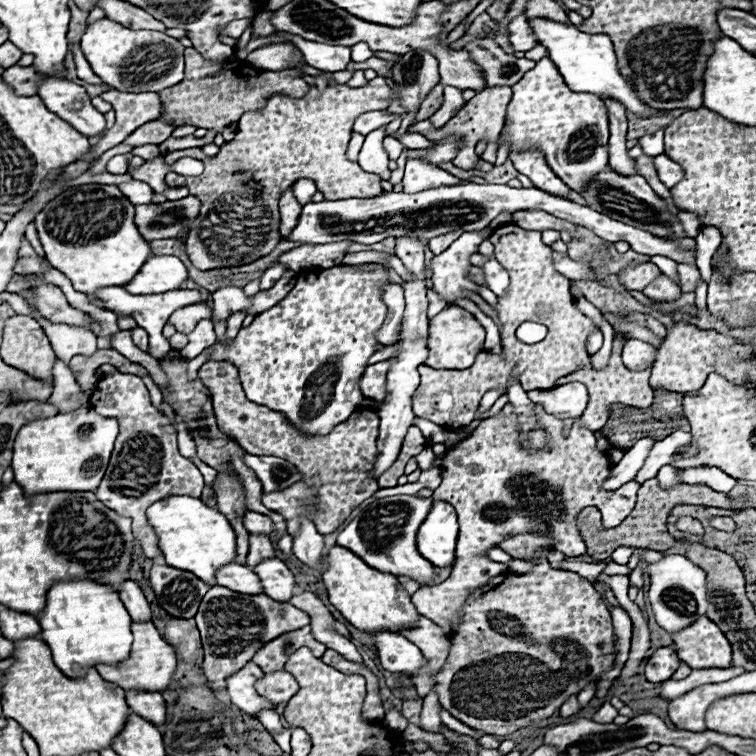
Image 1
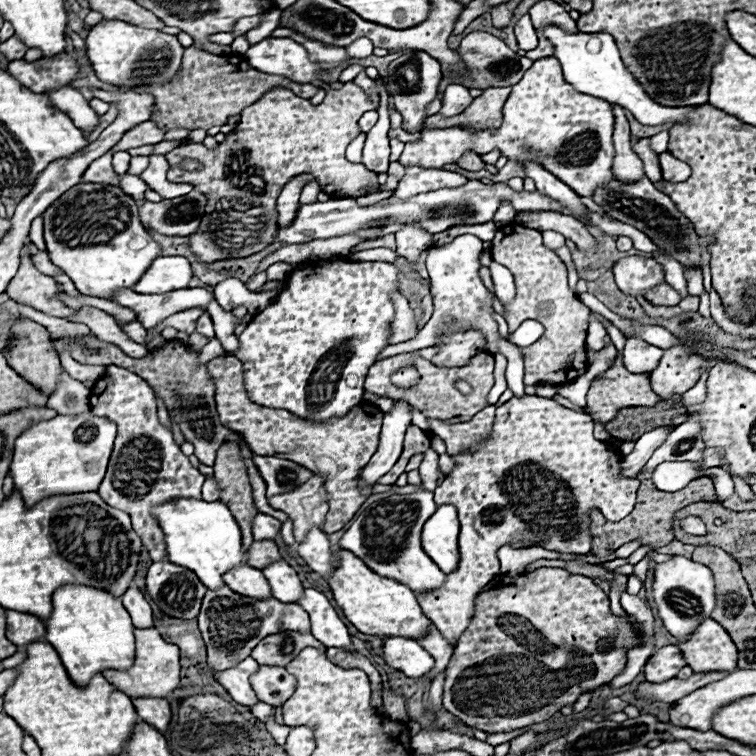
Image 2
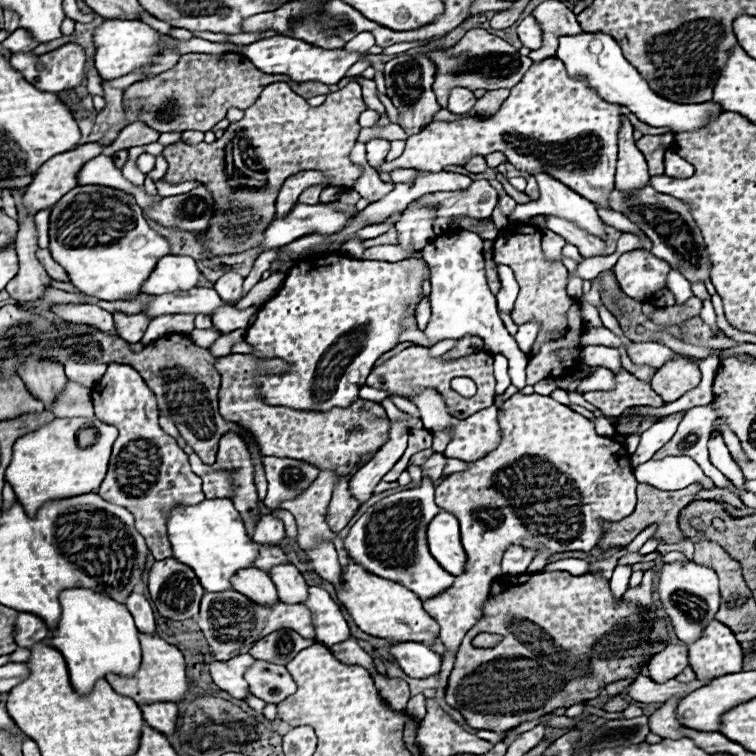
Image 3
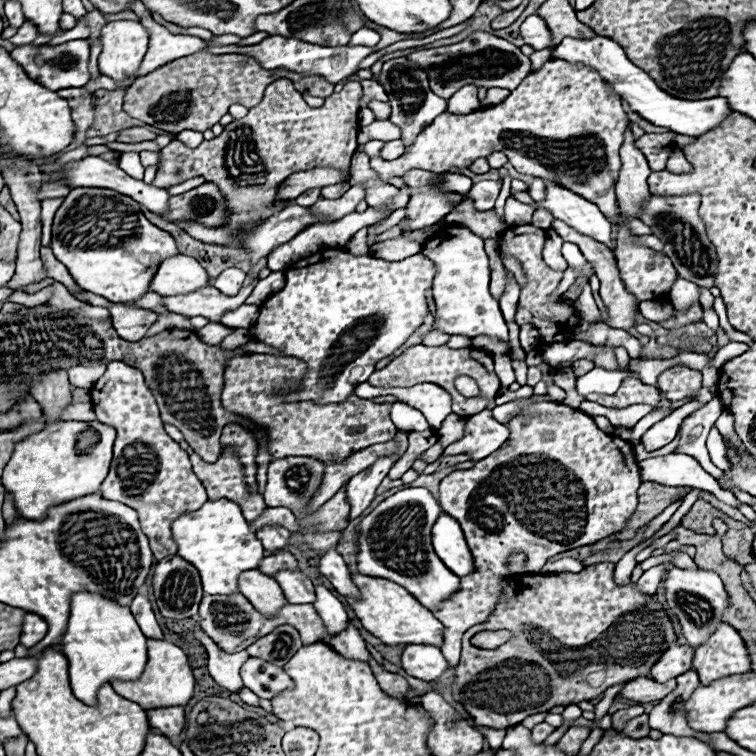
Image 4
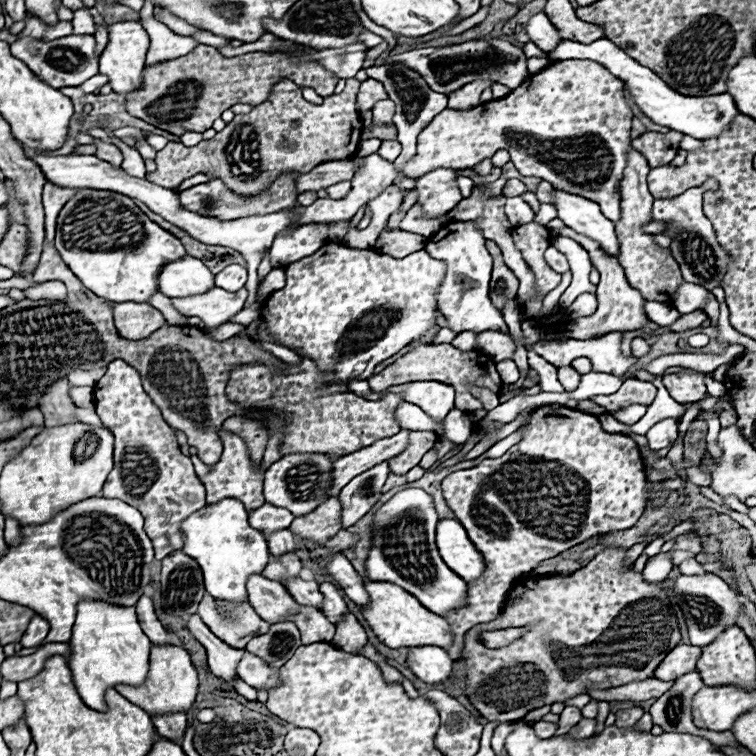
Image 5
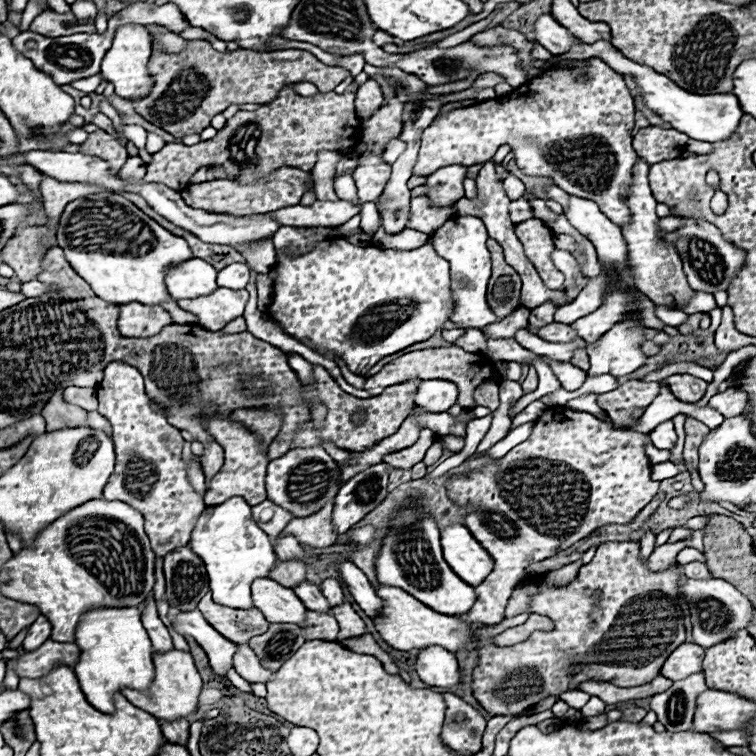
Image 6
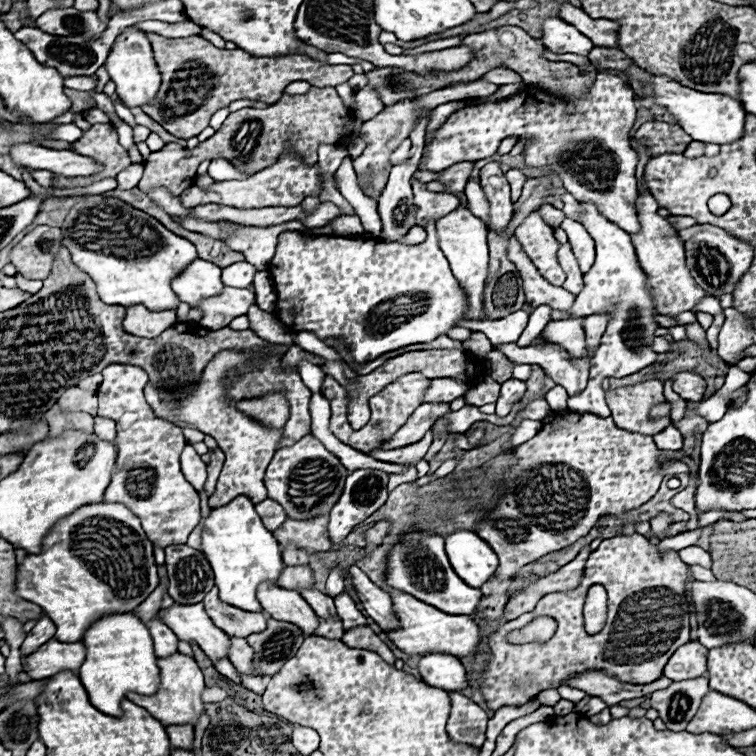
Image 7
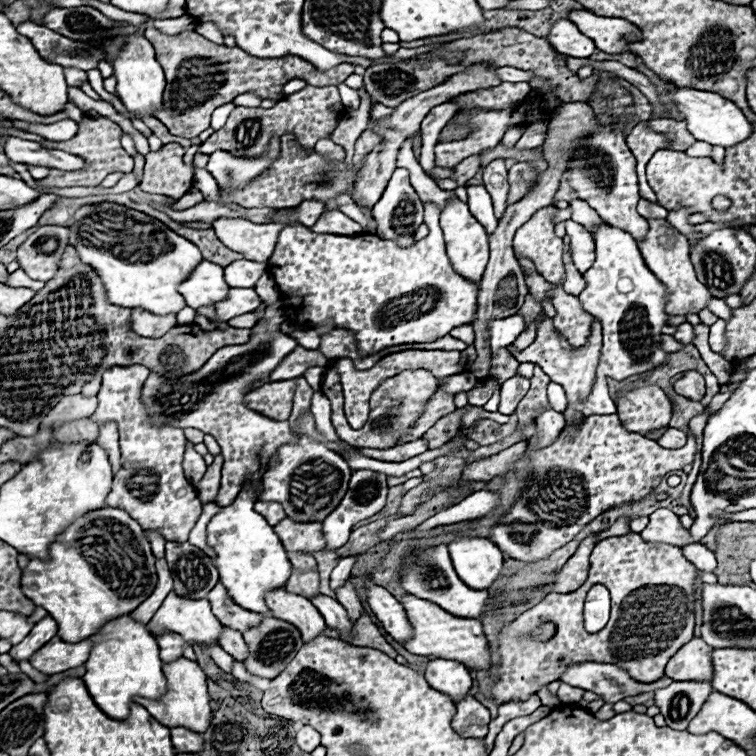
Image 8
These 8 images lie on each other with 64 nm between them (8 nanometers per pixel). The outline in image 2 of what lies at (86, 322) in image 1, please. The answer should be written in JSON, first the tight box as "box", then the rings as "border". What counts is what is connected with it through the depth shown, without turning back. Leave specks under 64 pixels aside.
{"box":[6,248,76,318],"border":[[[22,248],[22,262],[20,262],[20,270],[18,274],[10,280],[10,286],[6,288],[8,296],[12,300],[24,302],[48,316],[56,316],[56,318],[70,318],[76,314],[76,310],[68,308],[58,294],[62,292],[58,288],[58,284],[54,282],[54,278],[40,274],[34,264],[30,262],[30,254],[26,252],[26,248]]]}

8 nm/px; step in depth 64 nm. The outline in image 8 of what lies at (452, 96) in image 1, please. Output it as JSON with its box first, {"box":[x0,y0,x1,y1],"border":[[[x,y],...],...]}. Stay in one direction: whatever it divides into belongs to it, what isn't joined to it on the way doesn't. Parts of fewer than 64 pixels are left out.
{"box":[496,68,532,82],"border":[[[498,68],[496,70],[496,76],[500,82],[528,82],[532,78],[530,72],[524,72],[524,70],[518,70],[518,68]]]}

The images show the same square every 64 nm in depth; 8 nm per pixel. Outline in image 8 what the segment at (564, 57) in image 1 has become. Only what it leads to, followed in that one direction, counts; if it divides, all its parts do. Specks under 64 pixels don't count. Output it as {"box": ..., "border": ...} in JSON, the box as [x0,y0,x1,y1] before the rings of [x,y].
{"box":[666,88,752,146],"border":[[[668,88],[666,90],[668,102],[676,104],[676,110],[682,114],[682,120],[686,122],[688,132],[702,142],[708,142],[712,146],[734,146],[742,140],[746,140],[752,132],[750,122],[742,114],[742,110],[732,102],[722,98],[720,94],[714,92],[704,92],[704,90],[692,90],[692,88]]]}

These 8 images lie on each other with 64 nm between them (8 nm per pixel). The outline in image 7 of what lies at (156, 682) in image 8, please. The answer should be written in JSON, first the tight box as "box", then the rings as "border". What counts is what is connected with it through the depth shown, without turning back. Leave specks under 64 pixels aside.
{"box":[78,612,160,716],"border":[[[116,612],[100,616],[98,622],[92,622],[82,636],[86,646],[86,660],[78,670],[80,682],[88,692],[90,702],[108,716],[120,716],[120,700],[128,692],[154,694],[160,684],[160,670],[156,666],[156,654],[148,628],[134,612]]]}

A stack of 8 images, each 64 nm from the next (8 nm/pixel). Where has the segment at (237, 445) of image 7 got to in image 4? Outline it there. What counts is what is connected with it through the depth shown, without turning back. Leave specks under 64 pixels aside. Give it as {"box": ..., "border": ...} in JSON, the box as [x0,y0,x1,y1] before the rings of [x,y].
{"box":[189,450,264,522],"border":[[[232,450],[224,452],[214,464],[204,462],[196,453],[189,457],[193,472],[202,480],[208,498],[230,498],[232,502],[238,502],[248,522],[264,512],[264,498],[248,492],[248,486],[244,484],[244,468]]]}

